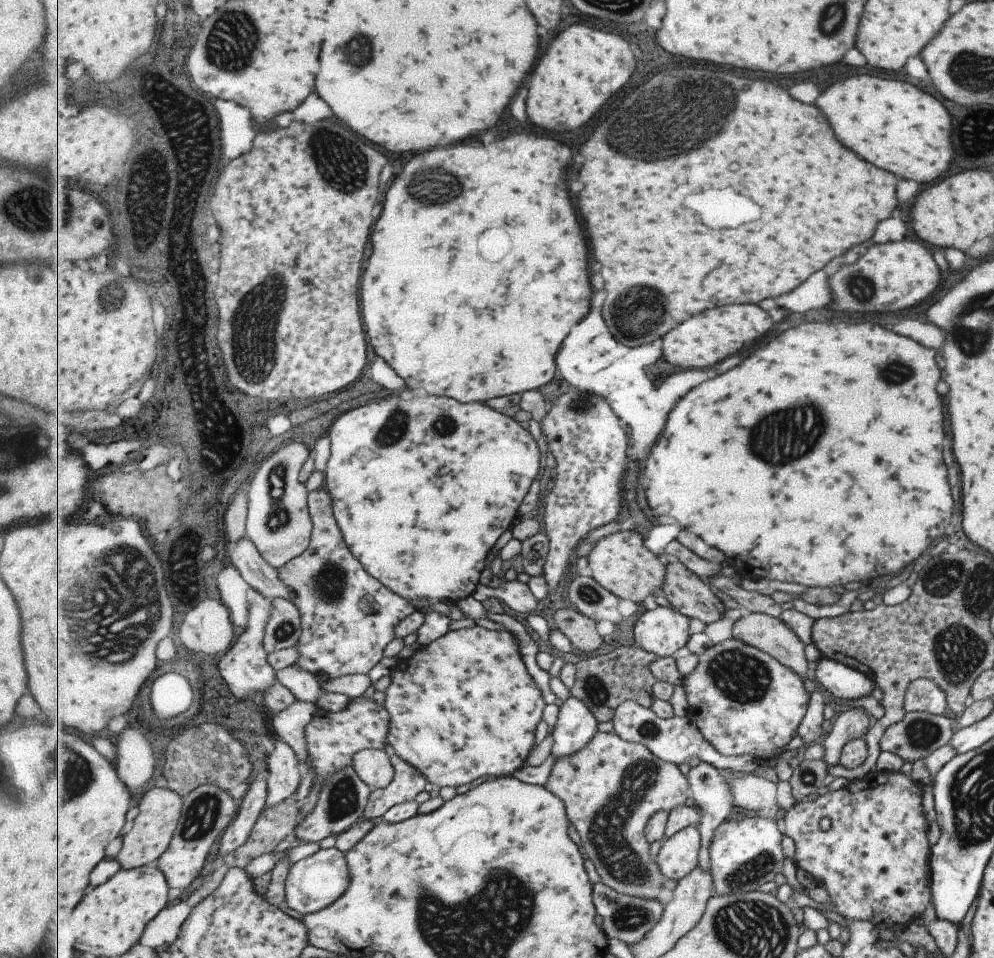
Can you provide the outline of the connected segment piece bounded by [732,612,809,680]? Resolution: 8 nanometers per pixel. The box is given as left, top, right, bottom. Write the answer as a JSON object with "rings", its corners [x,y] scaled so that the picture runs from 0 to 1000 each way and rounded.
{"rings":[[[748,640],[738,650],[736,666],[743,666],[749,672],[776,683],[811,710],[814,689],[810,687],[810,672],[785,644],[771,640]]]}

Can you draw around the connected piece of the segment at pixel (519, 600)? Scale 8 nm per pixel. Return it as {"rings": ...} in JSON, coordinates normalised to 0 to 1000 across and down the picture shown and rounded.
{"rings":[[[522,605],[499,610],[494,613],[480,610],[475,622],[480,624],[482,628],[493,623],[501,625],[513,636],[524,639],[524,641],[534,642],[543,639],[540,635],[542,634],[542,626],[538,624],[538,620],[534,618],[531,610],[522,608]]]}

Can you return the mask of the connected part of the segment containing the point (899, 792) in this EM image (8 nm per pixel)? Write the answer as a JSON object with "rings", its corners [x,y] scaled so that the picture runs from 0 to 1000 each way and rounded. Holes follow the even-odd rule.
{"rings":[[[879,806],[867,814],[858,814],[845,825],[835,826],[823,831],[818,837],[806,836],[799,839],[792,846],[791,853],[788,855],[790,867],[793,873],[798,875],[801,882],[800,903],[806,908],[810,908],[815,912],[819,920],[829,925],[830,930],[834,934],[834,938],[838,944],[838,950],[844,956],[852,960],[866,960],[866,962],[876,962],[881,968],[905,969],[916,963],[921,958],[931,952],[931,948],[937,942],[937,931],[935,928],[935,894],[936,882],[933,878],[931,850],[927,843],[927,833],[930,822],[924,816],[919,816],[915,810],[909,809],[907,806]],[[832,854],[834,856],[834,864],[826,866],[824,858]]]}

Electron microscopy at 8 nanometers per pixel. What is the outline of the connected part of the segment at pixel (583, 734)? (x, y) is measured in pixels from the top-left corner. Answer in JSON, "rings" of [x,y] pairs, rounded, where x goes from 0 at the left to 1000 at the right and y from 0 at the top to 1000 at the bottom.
{"rings":[[[574,728],[563,737],[556,767],[556,789],[559,795],[574,791],[589,783],[602,767],[603,754],[582,729]]]}

